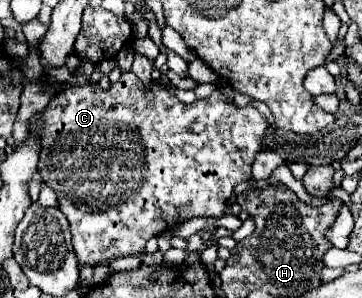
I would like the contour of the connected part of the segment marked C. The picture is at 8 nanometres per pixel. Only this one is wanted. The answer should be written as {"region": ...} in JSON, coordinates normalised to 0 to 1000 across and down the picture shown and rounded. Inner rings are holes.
{"region":[[[351,235],[351,242],[340,242],[340,248],[334,248],[334,268],[329,268],[329,275],[318,275],[318,282],[307,282],[307,289],[301,289],[301,295],[296,295],[296,302],[285,302],[285,295],[279,295],[279,289],[273,289],[273,282],[262,282],[262,275],[240,275],[240,282],[229,282],[229,289],[207,289],[207,282],[185,282],[185,289],[180,289],[180,295],[174,295],[174,302],[169,302],[169,309],[157,309],[157,322],[146,322],[146,336],[141,336],[141,342],[135,342],[135,349],[130,349],[130,362],[124,362],[124,369],[113,369],[113,376],[97,376],[97,383],[91,383],[91,389],[86,389],[86,403],[80,403],[80,436],[91,436],[91,450],[97,450],[97,456],[102,456],[102,470],[108,470],[108,483],[113,483],[113,503],[108,503],[108,550],[102,550],[102,570],[108,570],[108,584],[113,584],[113,597],[119,597],[119,611],[124,611],[124,617],[130,617],[130,624],[141,624],[141,631],[146,631],[146,638],[152,638],[152,644],[157,644],[157,698],[163,698],[163,705],[169,705],[169,711],[174,711],[174,718],[180,718],[180,725],[185,725],[185,738],[191,738],[191,772],[196,772],[196,792],[202,792],[202,839],[207,839],[207,859],[213,859],[213,879],[218,879],[218,886],[279,886],[279,879],[296,879],[296,872],[318,872],[318,866],[334,866],[334,859],[362,859],[362,852],[373,852],[373,859],[390,859],[390,852],[395,852],[395,839],[401,839],[401,819],[406,819],[406,805],[412,805],[412,799],[423,799],[423,792],[439,792],[439,785],[450,785],[450,779],[461,779],[461,772],[472,772],[472,765],[483,765],[483,758],[494,758],[494,752],[506,752],[506,745],[517,745],[517,738],[528,738],[528,732],[539,732],[539,725],[583,725],[583,732],[605,732],[605,725],[616,725],[616,718],[622,718],[622,705],[627,705],[627,691],[633,691],[633,664],[638,664],[638,658],[644,658],[644,638],[649,638],[649,624],[655,624],[655,617],[666,617],[666,611],[693,611],[693,597],[699,597],[699,584],[693,584],[693,557],[699,557],[699,537],[704,537],[704,523],[710,523],[710,517],[715,517],[715,510],[721,510],[721,497],[727,497],[727,456],[732,456],[732,436],[738,436],[738,423],[743,423],[743,409],[738,409],[738,396],[732,396],[732,389],[727,389],[727,383],[721,383],[721,376],[715,376],[715,369],[710,369],[710,362],[704,362],[704,356],[693,356],[693,349],[682,349],[682,356],[671,356],[671,362],[660,362],[660,356],[655,356],[655,349],[649,349],[649,342],[638,342],[638,336],[633,336],[633,329],[627,329],[627,322],[622,322],[622,315],[616,315],[616,309],[610,309],[610,302],[594,302],[594,309],[588,309],[588,315],[583,315],[583,329],[572,329],[572,336],[544,336],[544,342],[533,342],[533,349],[506,349],[506,342],[494,342],[494,336],[489,336],[489,329],[483,329],[483,322],[478,322],[478,315],[472,315],[472,309],[467,309],[467,302],[461,302],[461,295],[456,295],[456,282],[450,282],[450,275],[428,275],[428,268],[417,268],[417,282],[412,282],[412,289],[401,289],[401,282],[395,282],[395,275],[390,275],[390,268],[384,268],[384,262],[378,262],[378,255],[373,255],[373,248],[367,248],[367,242],[362,242],[362,235]],[[108,389],[113,389],[113,396],[119,396],[119,423],[113,423],[113,430],[97,430],[97,436],[91,436],[91,430],[86,430],[86,423],[91,423],[91,409],[97,409],[97,403],[102,403],[102,396],[108,396]]]}

